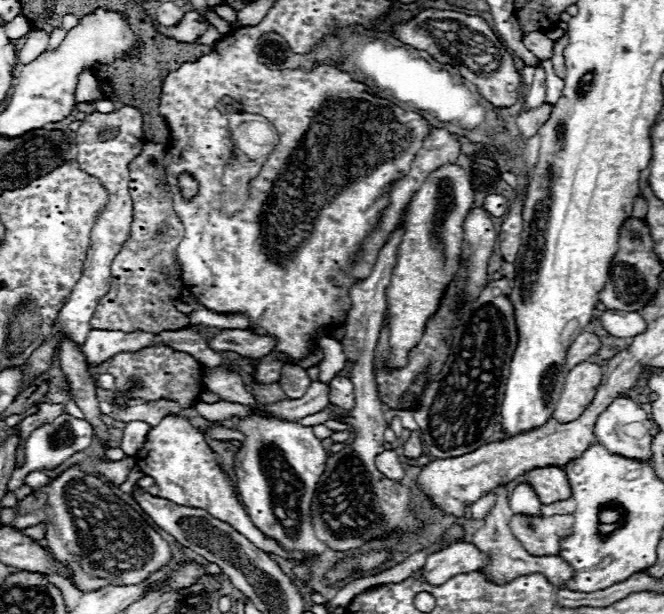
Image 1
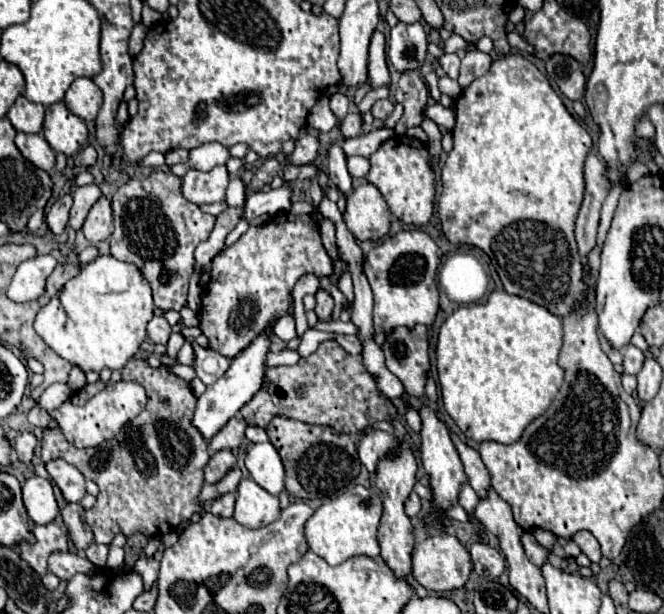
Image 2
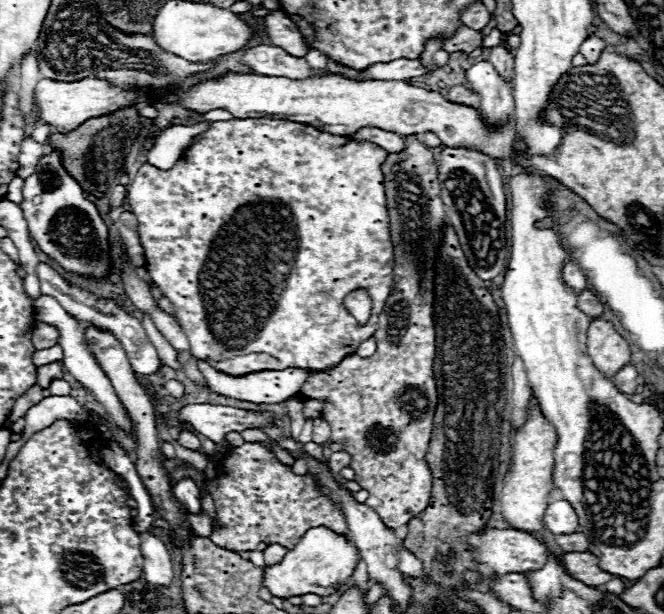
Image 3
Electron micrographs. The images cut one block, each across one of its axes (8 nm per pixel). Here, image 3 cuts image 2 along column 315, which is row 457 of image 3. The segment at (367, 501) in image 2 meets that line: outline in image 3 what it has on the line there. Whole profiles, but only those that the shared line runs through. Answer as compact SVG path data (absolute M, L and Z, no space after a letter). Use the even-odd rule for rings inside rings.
M532 402L532 408L534 410L530 412L530 420L520 428L520 432L514 438L512 466L504 478L504 488L502 488L502 498L500 498L500 514L504 516L506 522L516 526L518 530L530 532L540 540L536 530L544 530L542 514L544 514L546 506L550 504L550 498L554 492L552 450L556 444L556 432L550 426L550 422L540 414L536 402Z

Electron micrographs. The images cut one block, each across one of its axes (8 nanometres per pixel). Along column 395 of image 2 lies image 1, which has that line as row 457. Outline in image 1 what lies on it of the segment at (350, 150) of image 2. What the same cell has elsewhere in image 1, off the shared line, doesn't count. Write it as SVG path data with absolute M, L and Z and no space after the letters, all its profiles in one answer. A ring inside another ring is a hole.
M142 420L126 422L126 426L122 430L122 442L120 442L120 448L124 450L126 456L136 458L136 452L144 446L148 430L150 430L150 424L146 424Z

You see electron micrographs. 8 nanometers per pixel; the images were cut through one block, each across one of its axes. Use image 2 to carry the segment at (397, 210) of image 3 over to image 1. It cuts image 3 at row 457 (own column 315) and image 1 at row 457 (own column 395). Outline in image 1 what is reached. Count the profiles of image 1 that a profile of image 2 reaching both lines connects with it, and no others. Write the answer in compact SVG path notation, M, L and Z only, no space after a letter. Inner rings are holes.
M410 432L410 438L404 442L404 456L406 458L420 458L422 454L424 454L424 448L422 448L418 432Z

